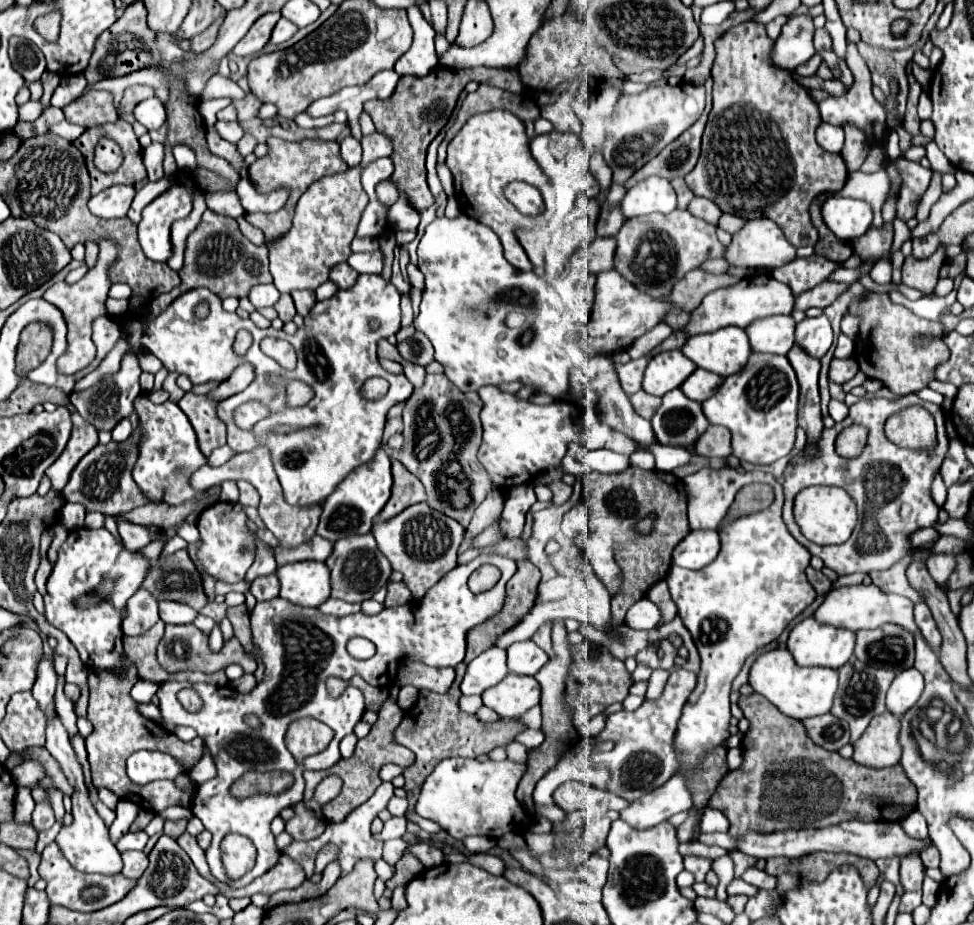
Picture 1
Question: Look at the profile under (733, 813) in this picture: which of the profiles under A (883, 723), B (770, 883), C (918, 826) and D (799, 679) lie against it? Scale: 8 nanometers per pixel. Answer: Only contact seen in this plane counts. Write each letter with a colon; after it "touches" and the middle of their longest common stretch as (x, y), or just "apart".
A: touches (873, 767)
B: apart
C: touches (908, 815)
D: touches (777, 707)

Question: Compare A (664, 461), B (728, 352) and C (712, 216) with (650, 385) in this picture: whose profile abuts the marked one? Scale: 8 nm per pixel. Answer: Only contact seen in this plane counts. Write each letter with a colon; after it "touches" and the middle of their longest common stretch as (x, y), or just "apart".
A: apart
B: touches (688, 358)
C: apart

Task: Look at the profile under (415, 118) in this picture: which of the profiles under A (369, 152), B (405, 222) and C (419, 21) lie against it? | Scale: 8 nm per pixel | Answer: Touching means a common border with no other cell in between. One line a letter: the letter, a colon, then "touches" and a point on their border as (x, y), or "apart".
A: touches (389, 137)
B: touches (409, 203)
C: touches (420, 77)

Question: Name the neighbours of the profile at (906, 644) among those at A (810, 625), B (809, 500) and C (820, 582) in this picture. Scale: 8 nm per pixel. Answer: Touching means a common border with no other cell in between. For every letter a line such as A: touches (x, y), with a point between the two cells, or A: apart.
A: touches (854, 643)
B: apart
C: apart

